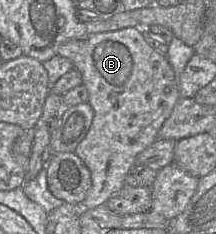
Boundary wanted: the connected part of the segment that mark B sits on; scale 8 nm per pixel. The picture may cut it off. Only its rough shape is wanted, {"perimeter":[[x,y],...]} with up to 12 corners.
{"perimeter":[[141,28],[59,47],[94,112],[82,211],[125,186],[180,98]]}

